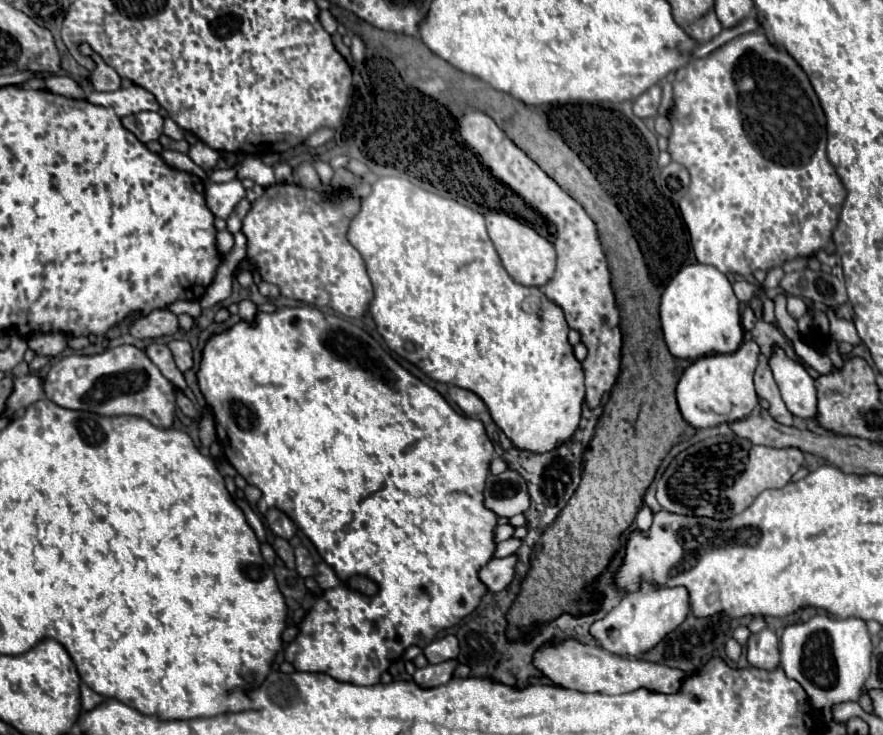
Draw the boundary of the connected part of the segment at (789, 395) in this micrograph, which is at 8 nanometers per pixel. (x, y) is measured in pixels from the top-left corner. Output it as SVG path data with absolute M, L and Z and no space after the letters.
M779 347L773 351L769 365L787 409L795 417L817 421L817 389L811 375L791 361Z

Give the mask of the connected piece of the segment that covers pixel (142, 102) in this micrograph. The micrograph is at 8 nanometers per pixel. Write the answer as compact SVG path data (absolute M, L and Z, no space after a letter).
M131 85L127 89L117 89L111 93L93 91L93 93L89 93L87 101L93 105L111 107L119 117L133 115L139 111L159 111L157 99L147 89L143 89L139 85Z

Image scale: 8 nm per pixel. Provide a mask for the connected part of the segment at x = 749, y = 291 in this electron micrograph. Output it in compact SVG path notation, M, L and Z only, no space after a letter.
M737 281L737 283L733 283L733 291L735 291L735 295L737 295L737 299L739 299L741 303L749 303L749 299L751 299L753 295L761 293L763 287L761 287L761 285L751 285L751 283L747 283L747 281Z

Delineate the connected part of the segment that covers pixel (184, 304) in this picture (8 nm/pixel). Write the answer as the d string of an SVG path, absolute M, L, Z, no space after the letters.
M177 301L177 303L169 305L169 311L173 311L175 315L187 313L187 315L191 315L193 319L197 319L197 317L201 315L201 305L195 303L195 301Z

